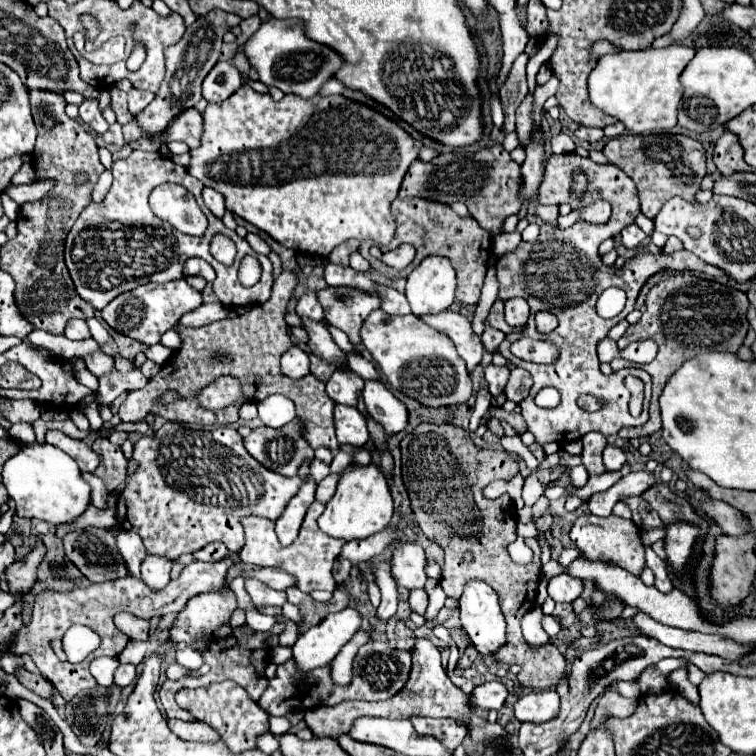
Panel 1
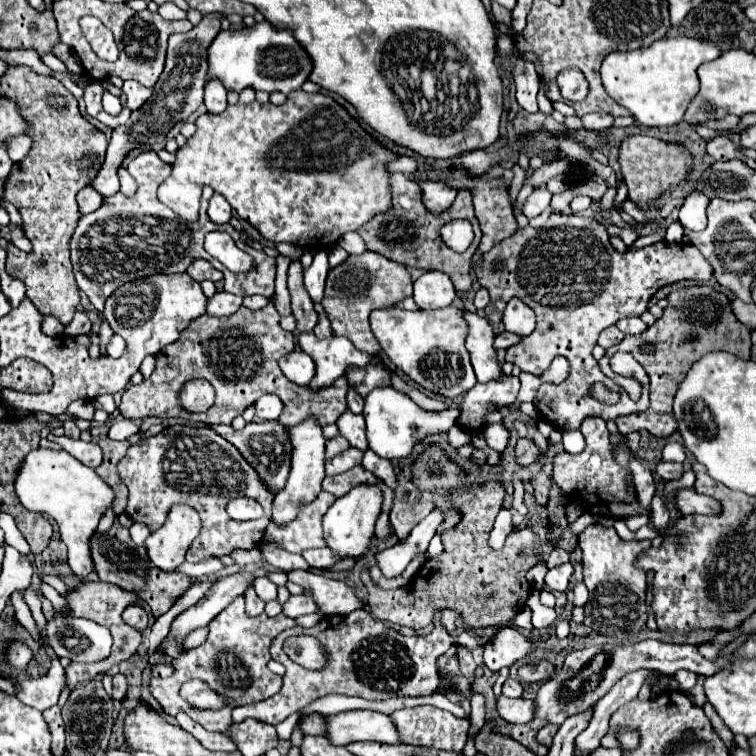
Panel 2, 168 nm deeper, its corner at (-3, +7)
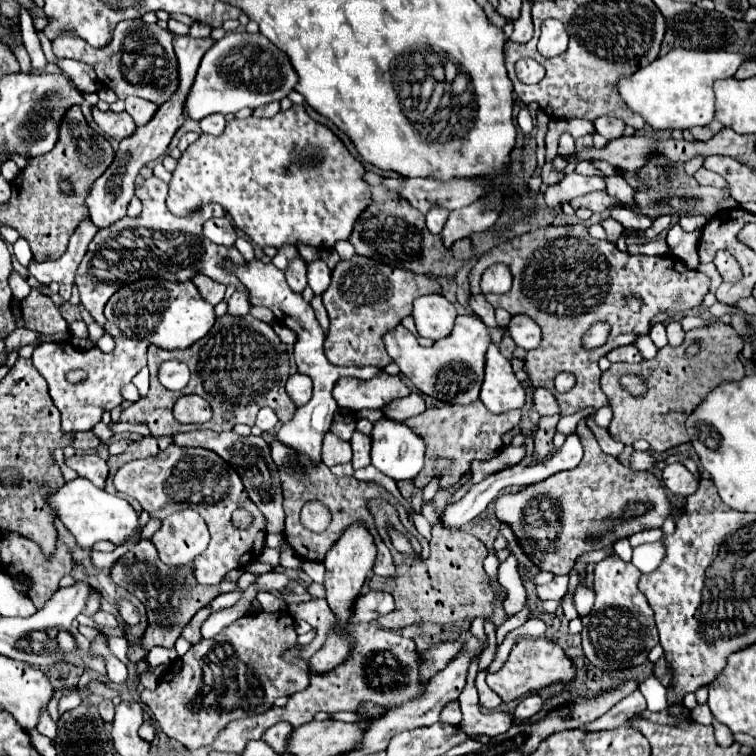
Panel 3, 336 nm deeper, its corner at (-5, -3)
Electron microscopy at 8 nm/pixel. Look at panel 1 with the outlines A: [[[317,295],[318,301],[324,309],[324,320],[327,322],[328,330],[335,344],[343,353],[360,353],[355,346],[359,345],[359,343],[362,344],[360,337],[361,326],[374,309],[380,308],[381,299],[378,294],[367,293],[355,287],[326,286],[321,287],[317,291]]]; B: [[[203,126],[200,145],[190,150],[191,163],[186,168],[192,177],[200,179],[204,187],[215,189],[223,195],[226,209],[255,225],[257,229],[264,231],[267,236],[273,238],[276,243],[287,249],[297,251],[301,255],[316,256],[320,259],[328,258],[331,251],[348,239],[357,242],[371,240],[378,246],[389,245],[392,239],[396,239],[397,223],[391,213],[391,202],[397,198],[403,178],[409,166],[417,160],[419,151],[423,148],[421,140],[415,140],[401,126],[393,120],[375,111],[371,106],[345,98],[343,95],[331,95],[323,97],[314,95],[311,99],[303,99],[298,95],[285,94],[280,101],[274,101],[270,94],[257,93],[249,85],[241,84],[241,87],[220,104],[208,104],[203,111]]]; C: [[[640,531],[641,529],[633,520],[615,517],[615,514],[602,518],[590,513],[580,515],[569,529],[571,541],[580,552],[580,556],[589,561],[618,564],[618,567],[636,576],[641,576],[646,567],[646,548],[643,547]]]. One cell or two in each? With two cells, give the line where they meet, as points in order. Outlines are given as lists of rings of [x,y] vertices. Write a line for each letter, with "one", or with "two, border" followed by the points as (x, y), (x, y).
A: two, border (328, 325), (332, 324), (340, 328), (355, 345)
B: one
C: one

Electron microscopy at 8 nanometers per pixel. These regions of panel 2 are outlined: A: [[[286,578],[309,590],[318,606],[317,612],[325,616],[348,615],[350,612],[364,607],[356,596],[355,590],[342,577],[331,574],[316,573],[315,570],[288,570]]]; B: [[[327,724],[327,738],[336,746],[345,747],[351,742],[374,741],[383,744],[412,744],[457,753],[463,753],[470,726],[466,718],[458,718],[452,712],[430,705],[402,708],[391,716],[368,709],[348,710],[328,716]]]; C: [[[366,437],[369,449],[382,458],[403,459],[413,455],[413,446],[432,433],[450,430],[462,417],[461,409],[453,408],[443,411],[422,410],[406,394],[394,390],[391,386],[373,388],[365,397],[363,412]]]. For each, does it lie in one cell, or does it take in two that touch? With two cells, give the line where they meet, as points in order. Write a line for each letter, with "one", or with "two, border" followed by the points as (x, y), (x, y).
A: one
B: two, border (391, 716), (398, 729), (401, 742)
C: one

